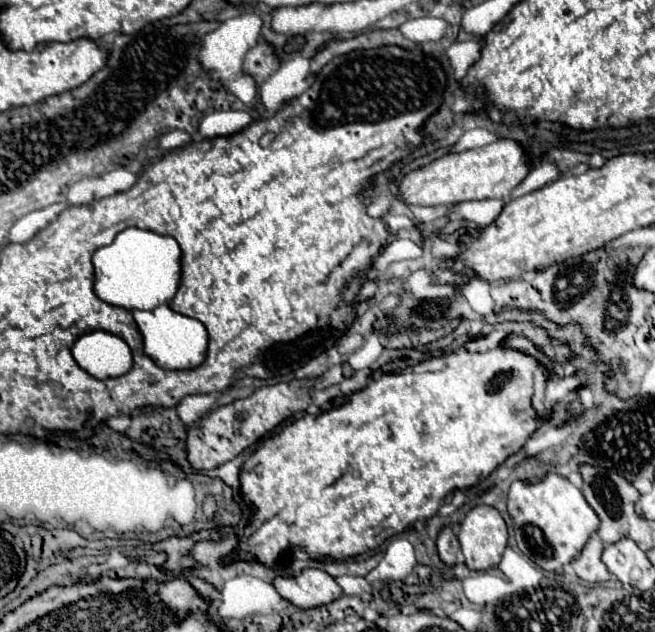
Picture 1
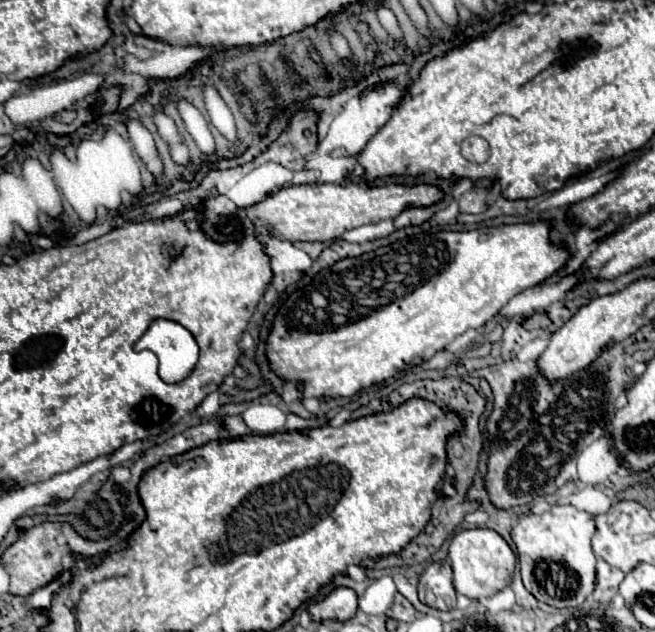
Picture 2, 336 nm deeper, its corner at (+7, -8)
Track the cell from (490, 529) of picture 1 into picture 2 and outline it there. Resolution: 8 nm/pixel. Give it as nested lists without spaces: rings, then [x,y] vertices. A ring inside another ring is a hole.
[[[472,528],[460,530],[450,540],[448,560],[454,570],[454,588],[458,594],[466,594],[470,598],[488,598],[510,584],[512,572],[516,566],[516,556],[506,540],[488,528]]]

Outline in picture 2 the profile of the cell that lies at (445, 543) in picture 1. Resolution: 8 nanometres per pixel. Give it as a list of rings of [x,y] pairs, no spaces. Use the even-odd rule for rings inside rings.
[[[448,560],[432,562],[420,576],[418,596],[424,604],[438,610],[452,610],[456,606],[456,590],[452,586],[452,566]]]

